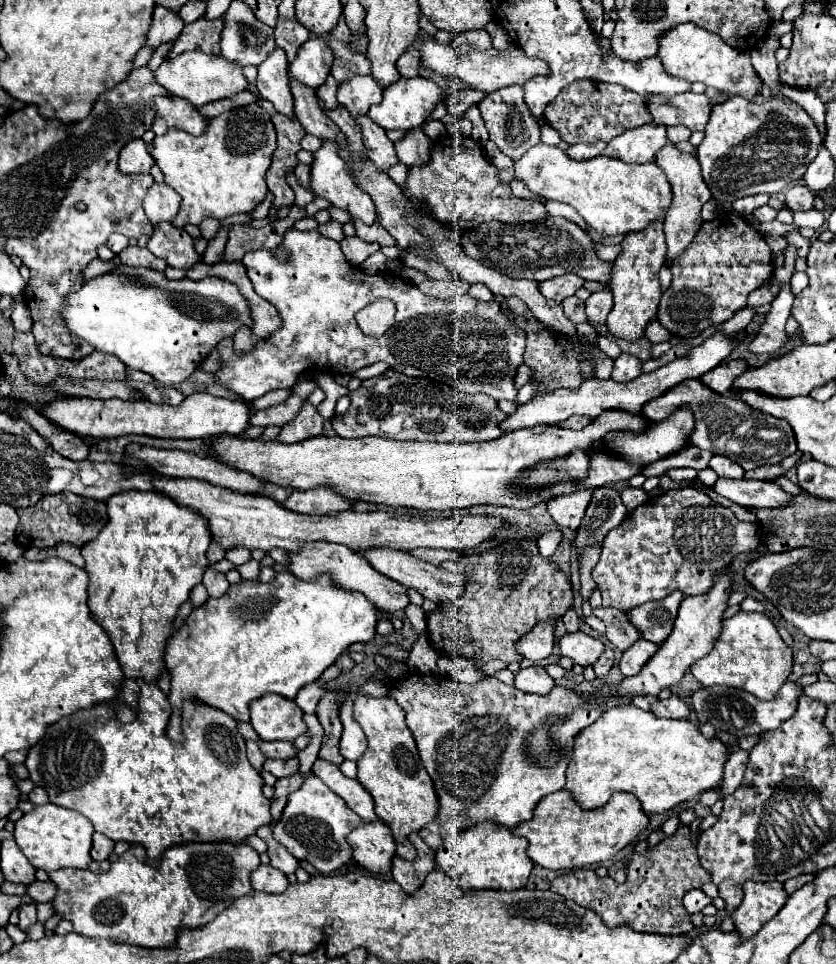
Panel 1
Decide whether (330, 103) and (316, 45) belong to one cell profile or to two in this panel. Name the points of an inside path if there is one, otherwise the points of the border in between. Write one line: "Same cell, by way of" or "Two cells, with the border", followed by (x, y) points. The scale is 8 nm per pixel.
Two cells, with the border (316, 89), (319, 88), (319, 86), (322, 86), (325, 83), (327, 76), (330, 75)

